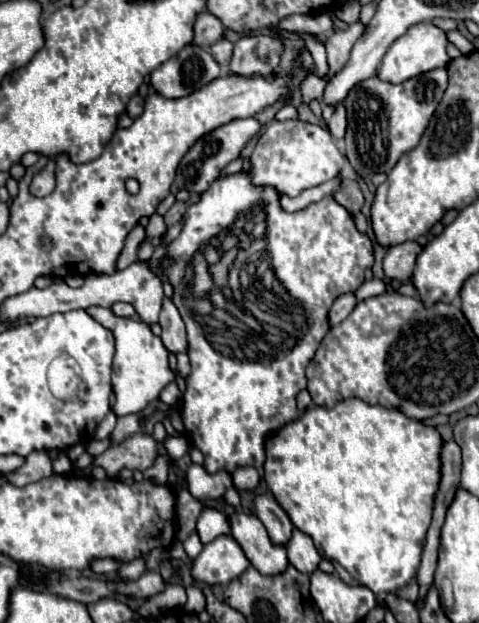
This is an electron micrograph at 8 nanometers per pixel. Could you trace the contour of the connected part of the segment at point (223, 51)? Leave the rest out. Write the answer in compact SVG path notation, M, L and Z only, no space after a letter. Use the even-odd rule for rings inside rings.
M222 39L222 41L218 41L218 43L214 43L214 45L210 47L210 53L214 55L214 59L216 59L216 63L220 65L220 69L226 73L228 63L230 63L230 59L232 59L232 43L230 43L228 39Z

